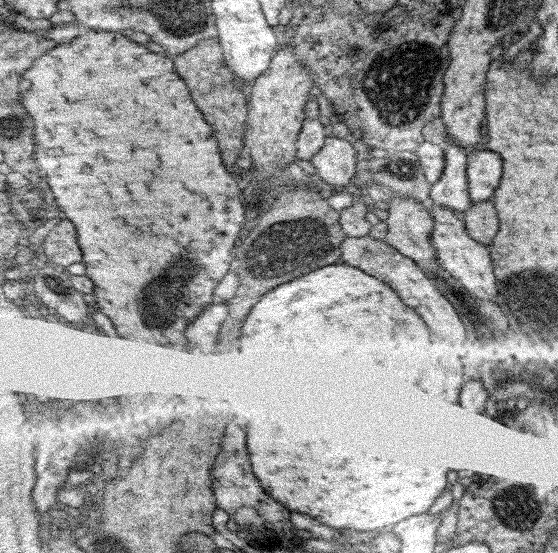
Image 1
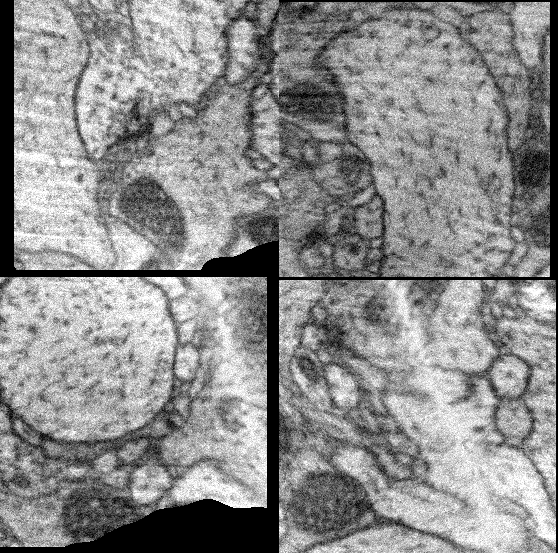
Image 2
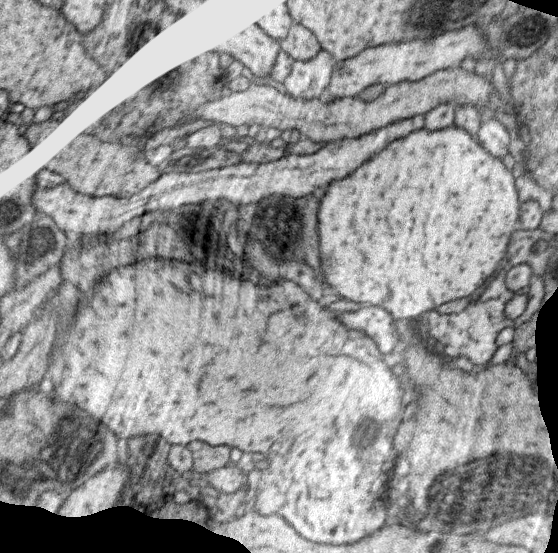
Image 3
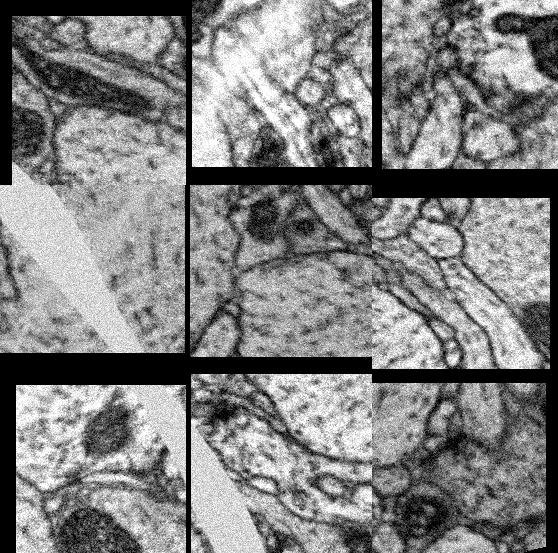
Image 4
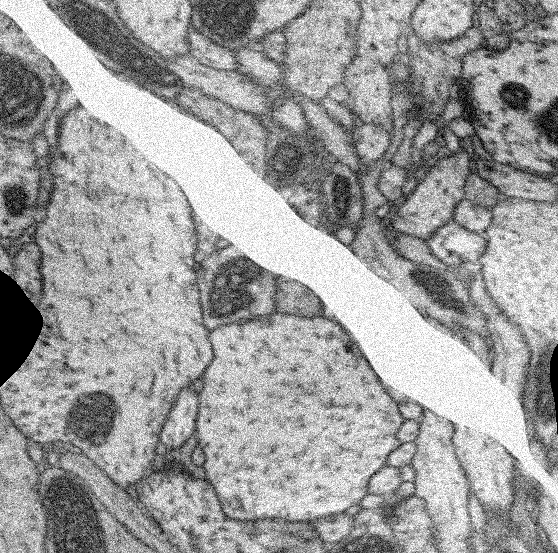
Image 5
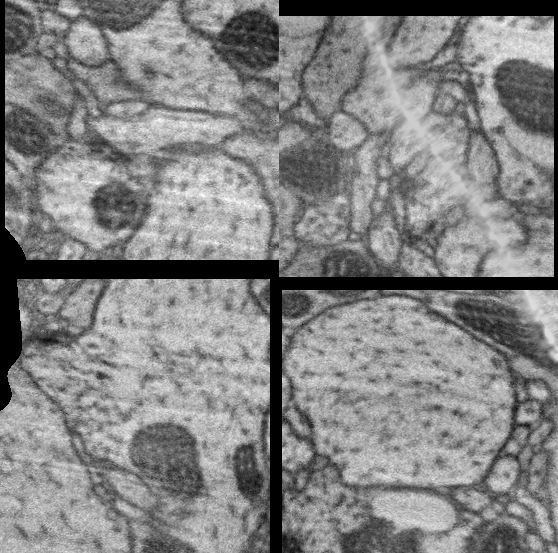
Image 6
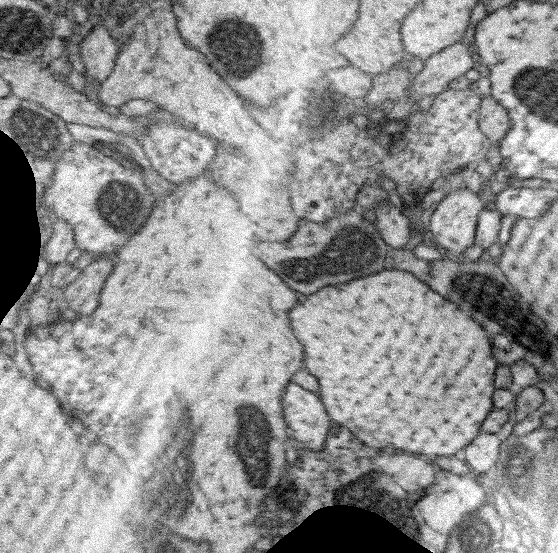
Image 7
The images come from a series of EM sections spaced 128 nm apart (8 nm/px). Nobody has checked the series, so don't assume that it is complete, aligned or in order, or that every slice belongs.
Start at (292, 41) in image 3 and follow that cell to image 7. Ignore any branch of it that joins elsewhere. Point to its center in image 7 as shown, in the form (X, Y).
(495, 119)

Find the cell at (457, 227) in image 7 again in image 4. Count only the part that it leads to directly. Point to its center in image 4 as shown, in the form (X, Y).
(440, 142)

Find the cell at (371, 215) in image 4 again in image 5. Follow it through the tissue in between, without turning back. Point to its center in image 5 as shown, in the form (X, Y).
(416, 250)

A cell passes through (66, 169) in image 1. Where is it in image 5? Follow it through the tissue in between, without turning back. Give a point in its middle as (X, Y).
(101, 370)

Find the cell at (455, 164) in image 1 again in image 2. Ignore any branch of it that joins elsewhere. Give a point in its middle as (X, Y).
(474, 416)

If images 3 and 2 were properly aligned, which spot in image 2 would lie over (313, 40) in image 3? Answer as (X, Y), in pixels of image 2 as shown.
(521, 418)

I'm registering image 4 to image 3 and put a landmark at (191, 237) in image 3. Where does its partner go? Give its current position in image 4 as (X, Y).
(253, 156)

